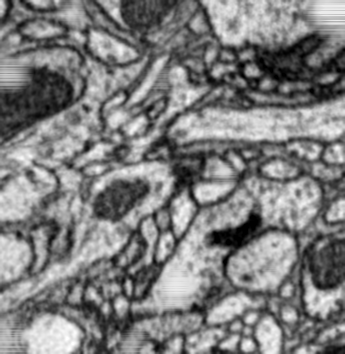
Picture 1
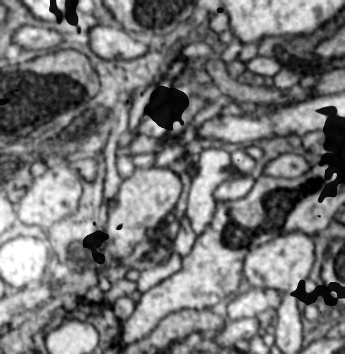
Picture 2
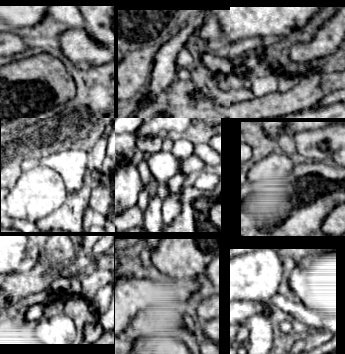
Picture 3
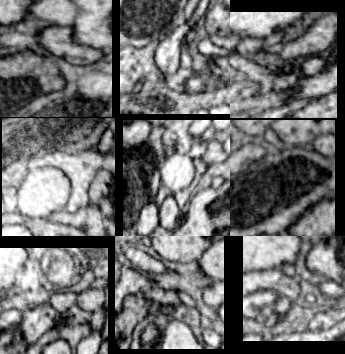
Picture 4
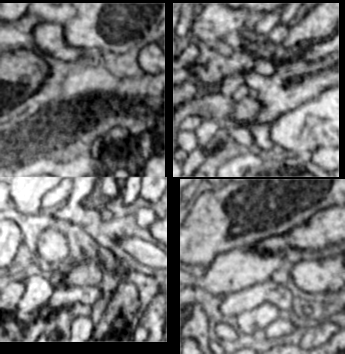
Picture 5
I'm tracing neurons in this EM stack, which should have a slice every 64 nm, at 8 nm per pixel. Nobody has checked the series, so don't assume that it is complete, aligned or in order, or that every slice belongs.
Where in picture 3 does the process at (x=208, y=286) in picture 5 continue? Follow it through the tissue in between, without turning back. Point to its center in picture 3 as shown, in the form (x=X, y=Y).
(x=257, y=276)

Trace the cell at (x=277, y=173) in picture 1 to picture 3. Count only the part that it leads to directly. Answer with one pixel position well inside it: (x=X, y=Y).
(x=273, y=165)

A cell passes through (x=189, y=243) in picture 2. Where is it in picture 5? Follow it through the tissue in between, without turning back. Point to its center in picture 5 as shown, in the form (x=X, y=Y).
(x=153, y=185)

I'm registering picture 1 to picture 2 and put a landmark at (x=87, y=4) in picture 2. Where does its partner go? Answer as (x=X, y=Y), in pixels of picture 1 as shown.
(x=73, y=0)

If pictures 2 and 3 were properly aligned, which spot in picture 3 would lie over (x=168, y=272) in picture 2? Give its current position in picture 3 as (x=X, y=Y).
(x=138, y=276)

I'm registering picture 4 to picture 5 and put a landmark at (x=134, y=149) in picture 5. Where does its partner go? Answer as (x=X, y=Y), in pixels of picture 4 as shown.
(x=150, y=149)

